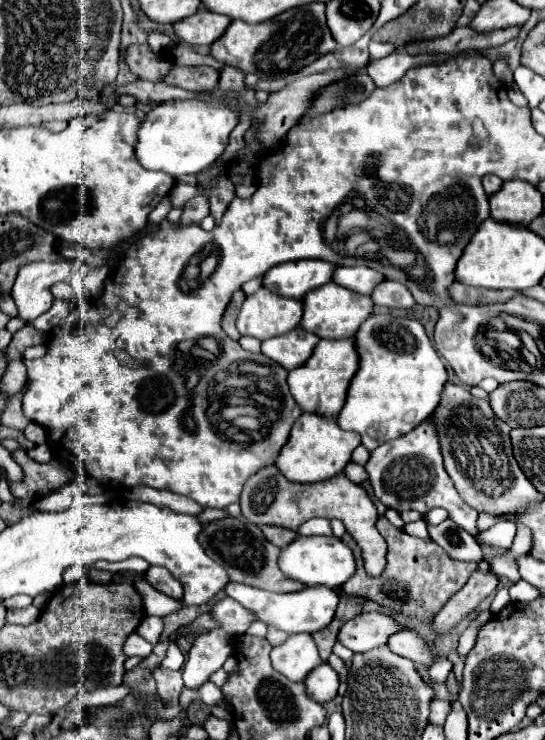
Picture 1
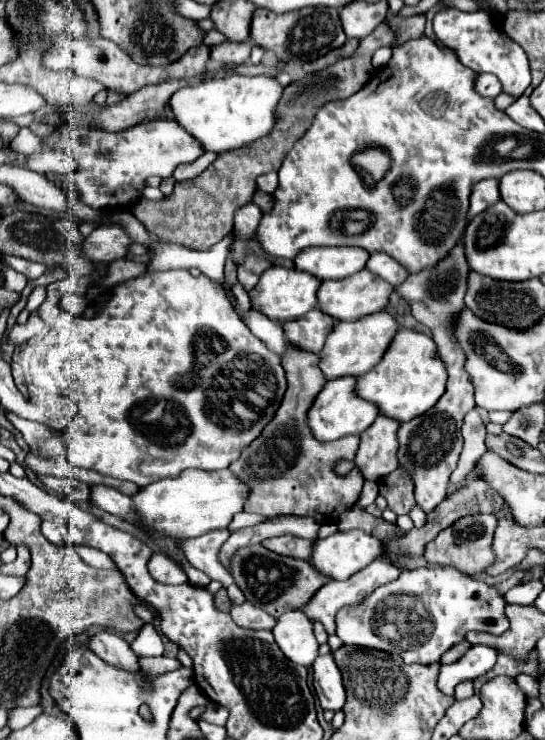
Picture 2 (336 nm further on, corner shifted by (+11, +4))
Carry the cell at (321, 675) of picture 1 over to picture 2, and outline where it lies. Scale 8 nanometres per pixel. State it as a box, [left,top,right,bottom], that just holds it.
[313,655,345,711]

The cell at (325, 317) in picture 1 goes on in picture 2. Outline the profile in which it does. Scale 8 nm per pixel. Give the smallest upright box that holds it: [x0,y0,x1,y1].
[317,269,393,321]

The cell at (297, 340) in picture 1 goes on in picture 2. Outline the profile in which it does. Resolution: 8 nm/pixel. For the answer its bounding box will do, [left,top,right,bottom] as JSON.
[283,309,337,353]

